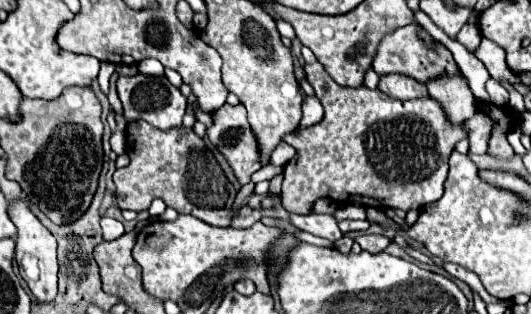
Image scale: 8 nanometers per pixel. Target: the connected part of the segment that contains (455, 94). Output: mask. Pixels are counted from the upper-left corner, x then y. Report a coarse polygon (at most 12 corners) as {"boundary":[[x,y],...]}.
{"boundary":[[460,74],[426,84],[454,124],[474,116],[476,100]]}

